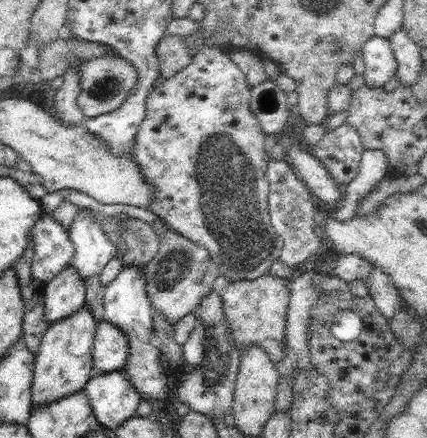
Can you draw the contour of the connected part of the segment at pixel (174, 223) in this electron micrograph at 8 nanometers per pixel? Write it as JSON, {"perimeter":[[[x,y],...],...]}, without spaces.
{"perimeter":[[[204,47],[198,51],[190,64],[182,68],[176,75],[162,81],[156,85],[147,96],[146,117],[140,123],[136,133],[136,143],[134,143],[133,155],[138,165],[140,173],[146,175],[146,181],[154,187],[154,202],[148,206],[149,210],[158,215],[164,224],[174,231],[183,234],[185,238],[204,246],[211,255],[212,261],[218,266],[220,275],[226,278],[229,283],[239,282],[240,280],[255,280],[260,276],[266,276],[274,261],[278,260],[282,253],[283,241],[279,238],[276,230],[270,224],[269,215],[269,180],[266,176],[268,169],[268,156],[266,154],[265,132],[260,126],[256,114],[250,110],[250,85],[246,81],[246,75],[240,67],[230,58],[228,51],[218,49],[218,47]]]}

